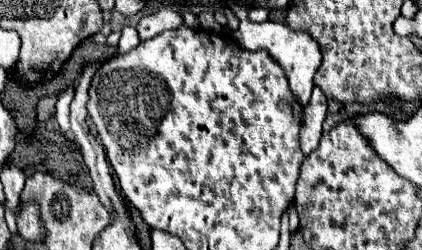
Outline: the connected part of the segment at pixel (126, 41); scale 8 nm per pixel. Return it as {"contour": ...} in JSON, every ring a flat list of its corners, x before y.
{"contour":[[123,26,121,28,121,40,117,44,117,54,127,54,139,44,139,34,135,32,133,26]]}

